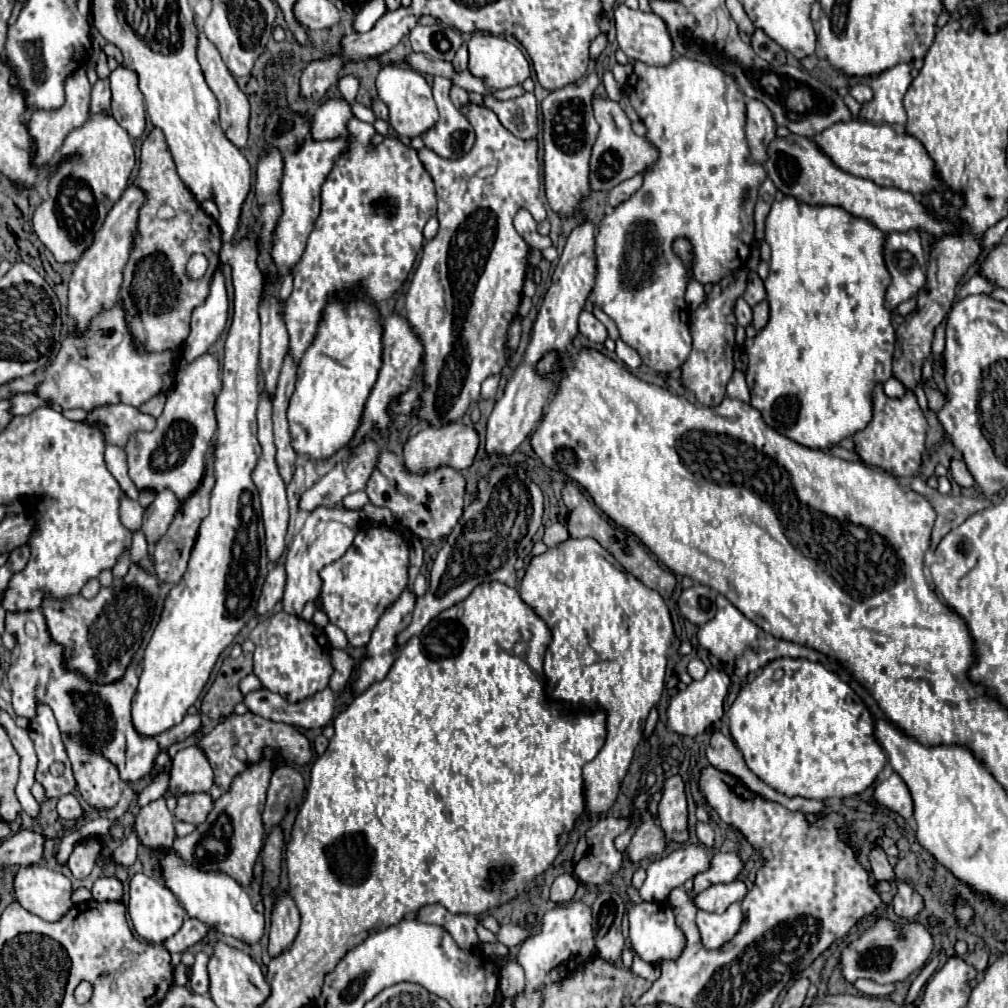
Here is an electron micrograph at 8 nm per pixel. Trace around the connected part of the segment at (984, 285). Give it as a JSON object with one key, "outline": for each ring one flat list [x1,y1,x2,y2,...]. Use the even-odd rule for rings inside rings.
{"outline":[[974,275,974,277,970,277,966,283,960,285,954,301,964,299,964,297,968,297,968,295,976,295,976,293,988,293,990,289,994,289,994,285,990,285,990,281,986,281,982,275]]}

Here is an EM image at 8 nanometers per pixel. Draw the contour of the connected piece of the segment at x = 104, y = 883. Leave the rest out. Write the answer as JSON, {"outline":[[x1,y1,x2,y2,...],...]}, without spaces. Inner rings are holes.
{"outline":[[100,877,92,887,92,895,96,901,120,901,122,893,122,883,116,877]]}

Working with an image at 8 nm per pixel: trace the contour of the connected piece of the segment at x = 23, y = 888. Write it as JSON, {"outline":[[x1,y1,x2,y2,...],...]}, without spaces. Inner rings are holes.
{"outline":[[28,865,14,873,16,901,46,921,58,921,72,907,72,883,62,873]]}

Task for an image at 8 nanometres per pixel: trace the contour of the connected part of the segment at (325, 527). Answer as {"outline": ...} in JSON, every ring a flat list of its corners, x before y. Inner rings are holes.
{"outline":[[336,505,334,509,318,507,308,515,304,527,296,533,286,553,286,589,282,597,282,609,288,615,300,615,304,605,320,595,322,589,322,579,318,575,320,569,326,567,328,563,334,563,348,551,354,533,358,533,358,529,364,523,366,523,366,515,362,511,346,511,340,505]]}

